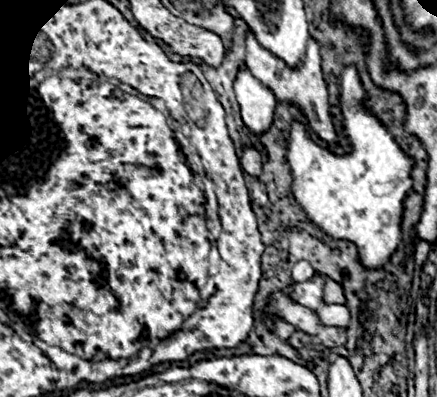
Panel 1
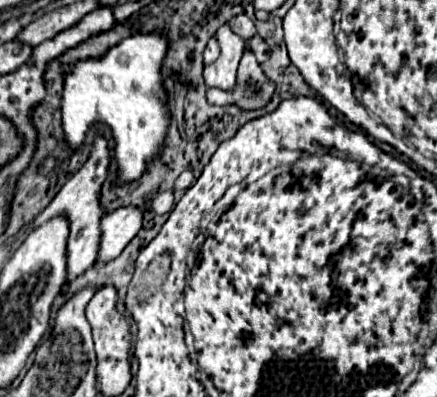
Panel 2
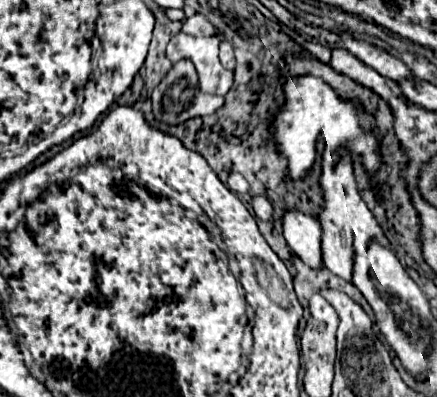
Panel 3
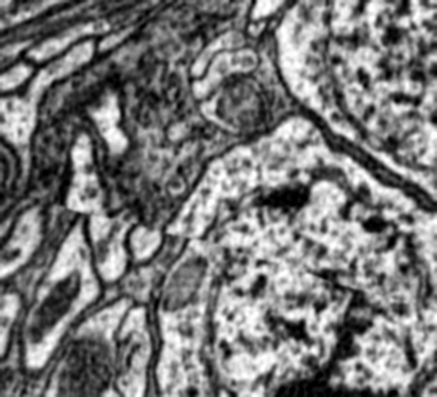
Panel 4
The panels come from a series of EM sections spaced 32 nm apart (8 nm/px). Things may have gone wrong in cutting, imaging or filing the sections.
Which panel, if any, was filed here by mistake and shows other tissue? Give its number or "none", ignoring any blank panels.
none

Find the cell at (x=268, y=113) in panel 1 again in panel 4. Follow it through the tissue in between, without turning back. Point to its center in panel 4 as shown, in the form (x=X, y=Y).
(x=144, y=241)

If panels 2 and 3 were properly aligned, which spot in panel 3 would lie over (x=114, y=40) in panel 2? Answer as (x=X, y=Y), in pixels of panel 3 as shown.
(x=329, y=77)

